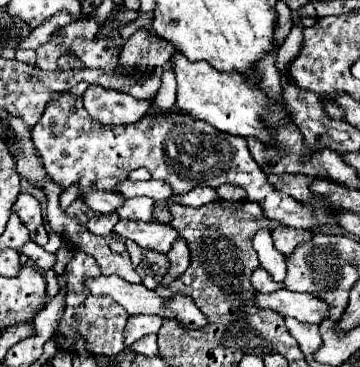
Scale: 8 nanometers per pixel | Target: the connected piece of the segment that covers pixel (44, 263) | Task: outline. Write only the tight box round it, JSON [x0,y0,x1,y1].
[21,240,55,270]

